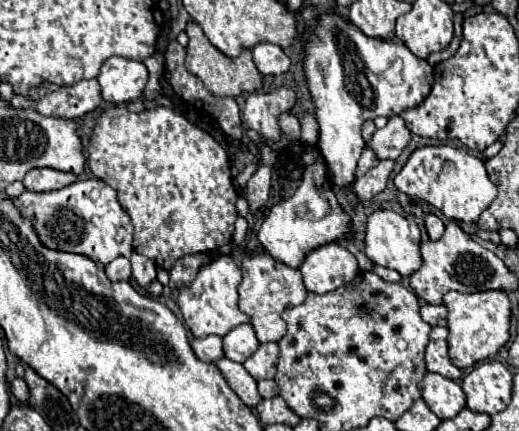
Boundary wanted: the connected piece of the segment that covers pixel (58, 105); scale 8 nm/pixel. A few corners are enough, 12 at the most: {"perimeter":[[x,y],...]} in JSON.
{"perimeter":[[97,79],[35,101],[47,117],[77,119],[103,103]]}

